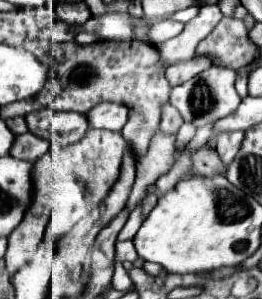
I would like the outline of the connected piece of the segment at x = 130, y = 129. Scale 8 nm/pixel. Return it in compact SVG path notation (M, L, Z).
M100 40L86 46L76 42L54 44L50 54L50 64L64 88L62 96L66 98L66 102L58 104L58 108L86 112L104 100L126 104L128 122L120 134L124 136L138 164L148 152L150 140L154 138L154 134L158 134L162 106L168 104L172 90L166 78L166 64L160 58L158 48L140 40L132 40L132 42Z

